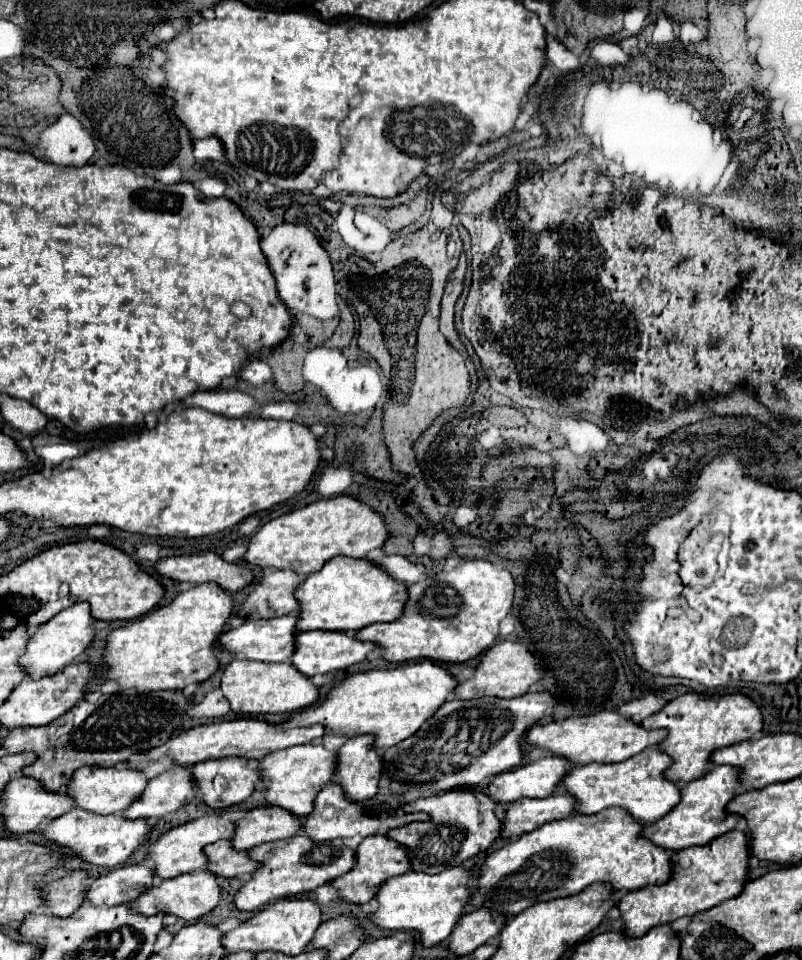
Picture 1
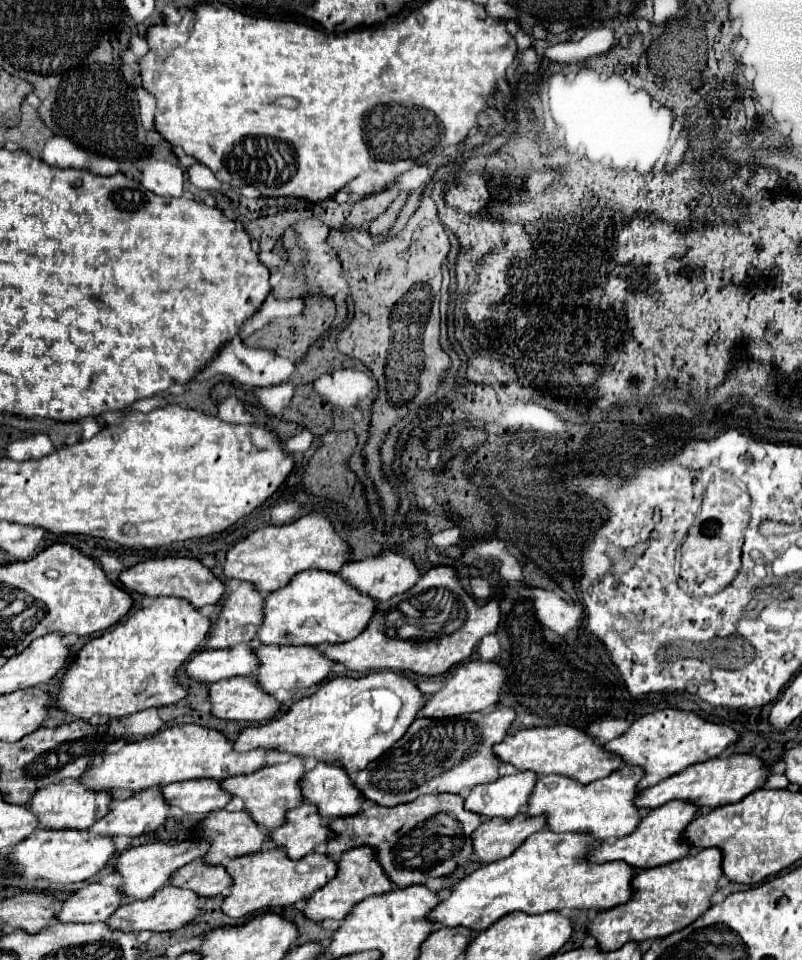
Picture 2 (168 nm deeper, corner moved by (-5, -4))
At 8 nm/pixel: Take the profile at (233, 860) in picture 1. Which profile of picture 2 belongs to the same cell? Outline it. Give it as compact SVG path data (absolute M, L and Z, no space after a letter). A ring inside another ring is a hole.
M193 860L173 874L171 884L191 888L199 896L225 896L229 886L233 886L233 878L225 874L225 866L209 866L203 860Z

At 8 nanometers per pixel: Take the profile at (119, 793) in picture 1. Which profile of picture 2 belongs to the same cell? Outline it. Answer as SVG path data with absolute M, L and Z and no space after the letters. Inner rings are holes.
M65 780L37 790L31 802L27 804L39 816L41 828L77 828L77 830L85 828L87 830L89 826L93 826L93 822L105 818L105 810L109 810L109 802L113 802L113 794L109 794L109 790L103 792L85 790L85 786L81 786L79 780Z

